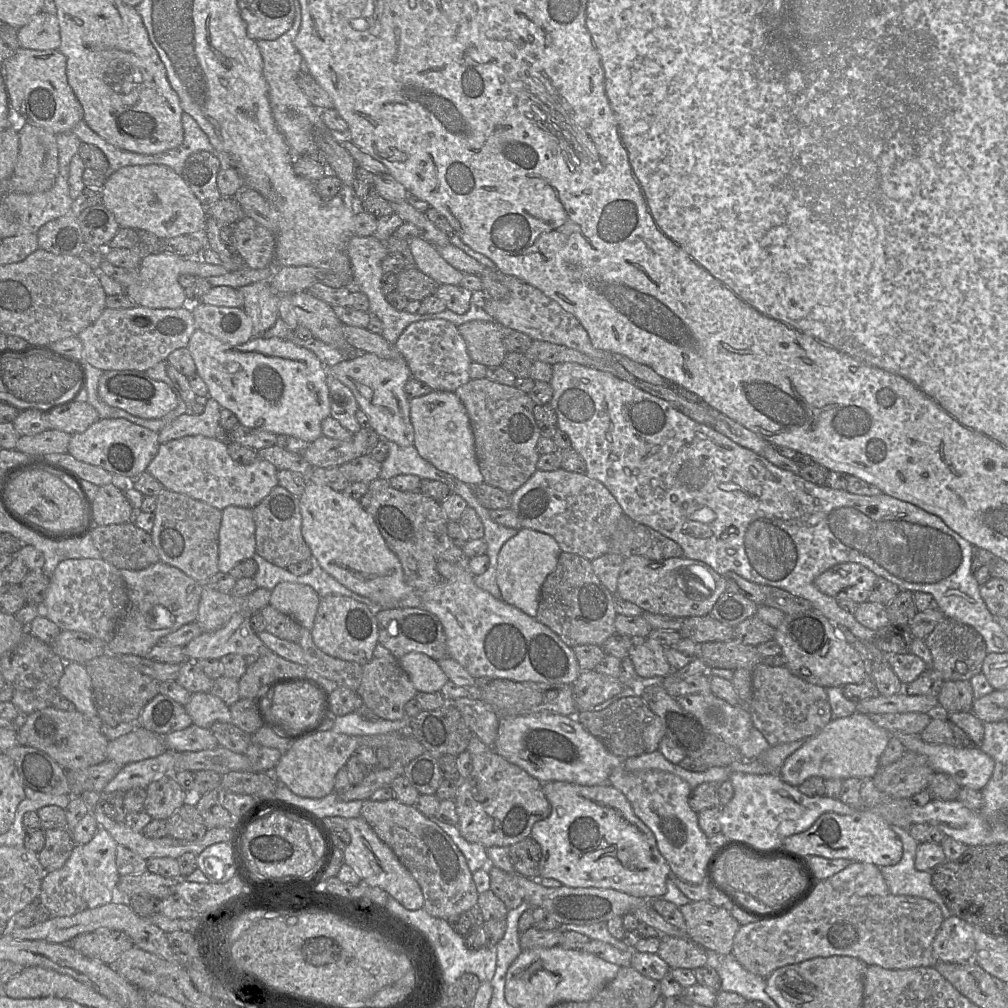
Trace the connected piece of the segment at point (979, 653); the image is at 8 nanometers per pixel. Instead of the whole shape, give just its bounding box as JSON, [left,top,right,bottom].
[924,617,988,681]

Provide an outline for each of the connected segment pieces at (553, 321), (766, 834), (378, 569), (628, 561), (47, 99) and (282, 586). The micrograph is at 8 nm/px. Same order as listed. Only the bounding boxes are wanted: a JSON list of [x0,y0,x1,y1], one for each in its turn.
[[481,278,616,360],[720,772,853,851],[299,481,414,609],[614,555,726,618],[1,47,83,135],[270,582,320,630]]

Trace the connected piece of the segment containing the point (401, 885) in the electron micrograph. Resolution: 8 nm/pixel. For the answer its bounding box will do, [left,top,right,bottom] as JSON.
[343,817,424,910]

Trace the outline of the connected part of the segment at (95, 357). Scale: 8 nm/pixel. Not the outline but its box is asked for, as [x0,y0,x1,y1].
[77,305,196,371]

